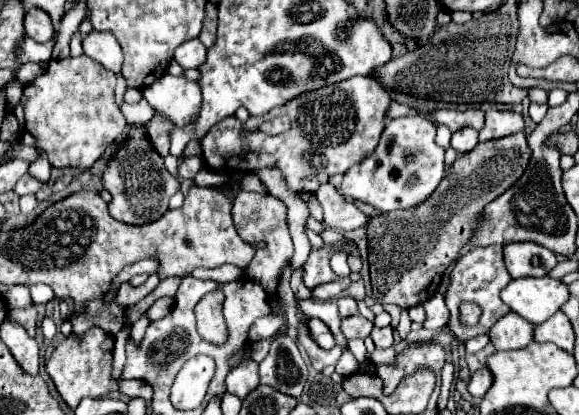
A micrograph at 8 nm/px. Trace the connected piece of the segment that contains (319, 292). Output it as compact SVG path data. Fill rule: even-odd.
M352 272L349 277L319 285L312 290L312 296L322 301L329 301L346 290L350 286L351 281L357 281L360 277L359 273Z

